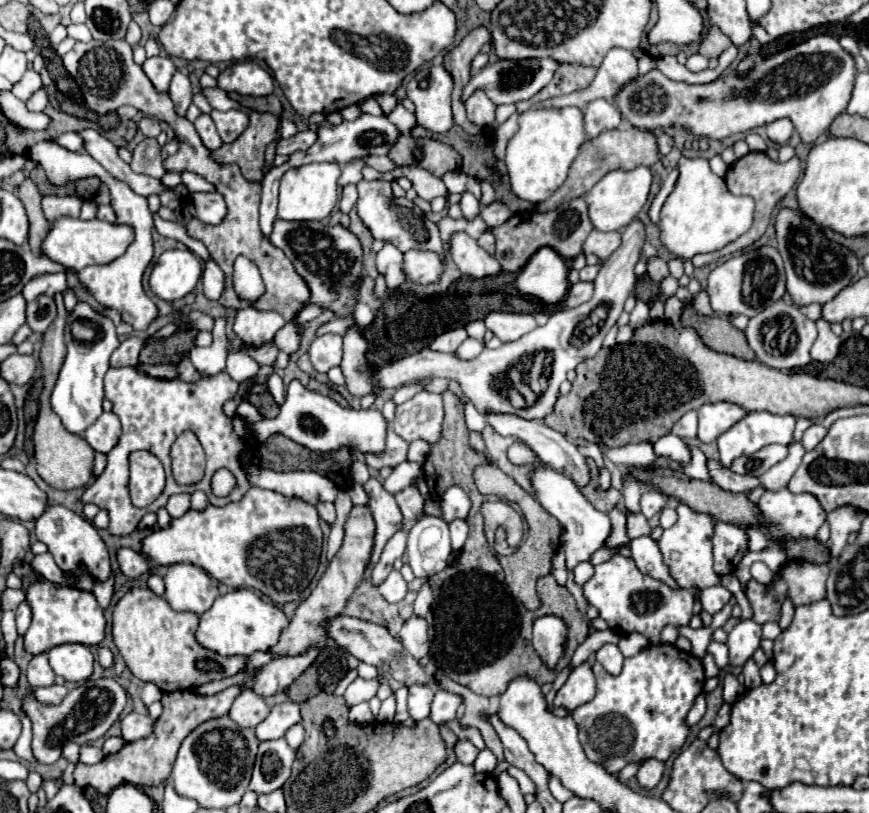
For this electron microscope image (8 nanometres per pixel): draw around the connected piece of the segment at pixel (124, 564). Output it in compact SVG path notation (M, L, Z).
M118 548L116 558L118 558L120 572L130 580L140 578L142 574L146 574L150 570L150 564L138 552L134 552L130 548Z

